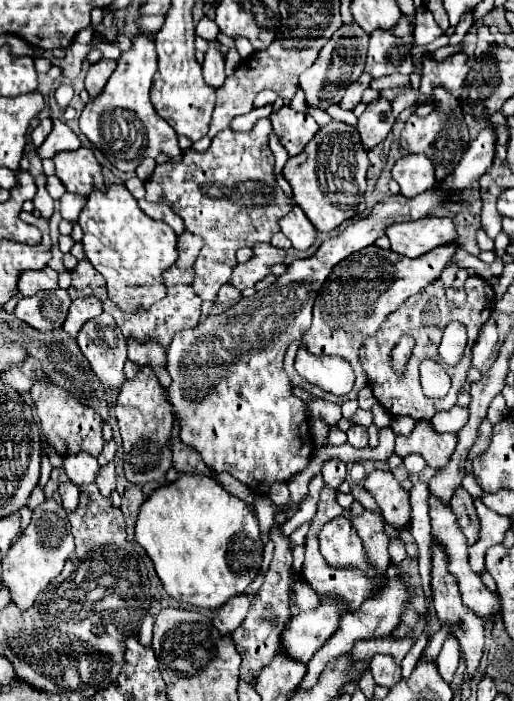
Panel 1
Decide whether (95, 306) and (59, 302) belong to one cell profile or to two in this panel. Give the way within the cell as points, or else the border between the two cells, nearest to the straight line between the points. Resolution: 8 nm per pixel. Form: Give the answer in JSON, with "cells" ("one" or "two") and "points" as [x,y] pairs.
{"cells":"two","points":[[61,328],[63,322],[65,321],[66,315],[68,314],[71,302],[73,300]]}

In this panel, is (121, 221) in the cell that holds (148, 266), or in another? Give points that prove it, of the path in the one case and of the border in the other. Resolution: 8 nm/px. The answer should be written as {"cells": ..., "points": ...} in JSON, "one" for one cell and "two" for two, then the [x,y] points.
{"cells":"one","points":[[153,248]]}

